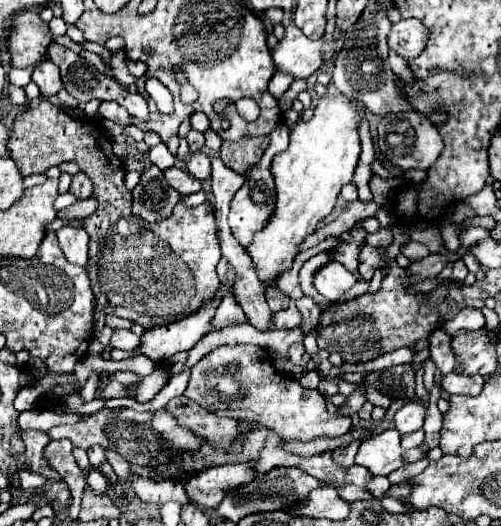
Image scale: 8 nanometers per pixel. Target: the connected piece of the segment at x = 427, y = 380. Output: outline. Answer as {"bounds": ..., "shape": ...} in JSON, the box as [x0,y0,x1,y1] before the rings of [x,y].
{"bounds":[422,359,436,389],"shape":[[[426,359],[426,361],[422,363],[422,369],[424,369],[424,385],[426,385],[426,389],[430,389],[430,387],[432,387],[432,383],[434,383],[436,365],[434,365],[434,361],[432,361],[432,359]]]}

